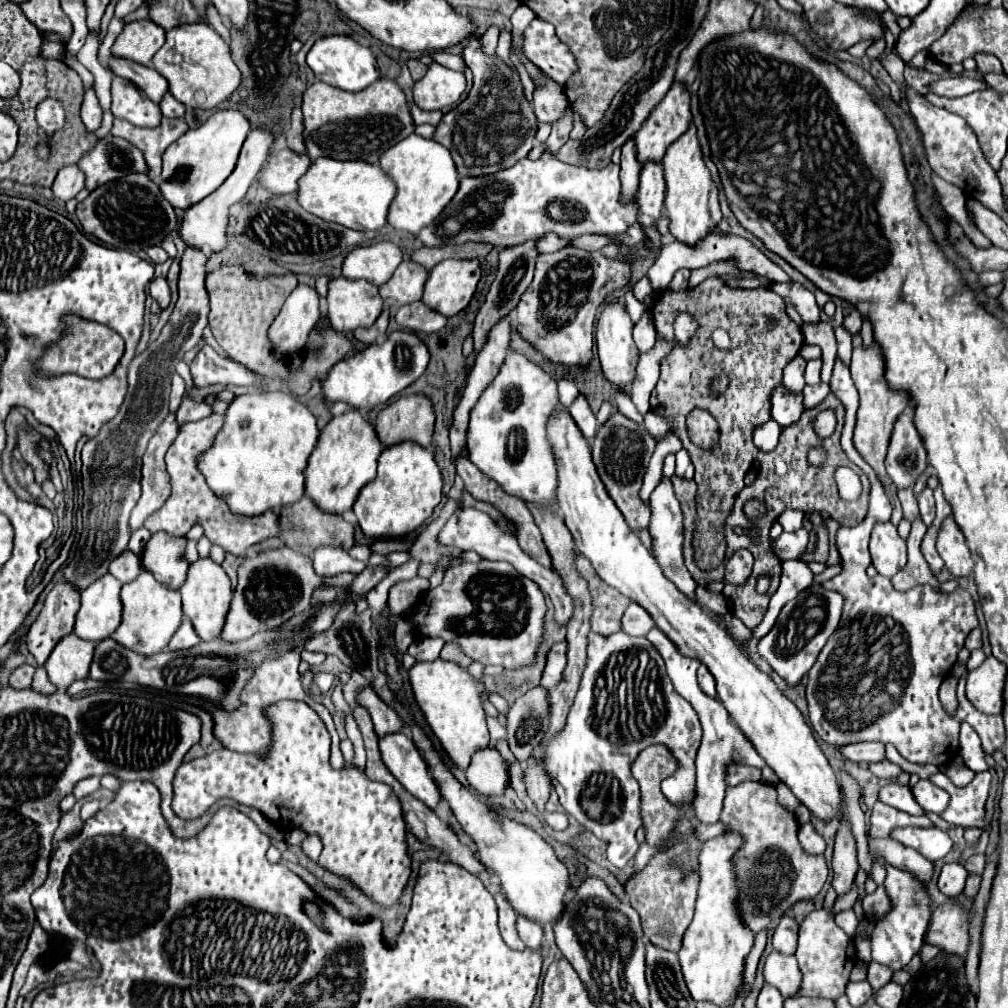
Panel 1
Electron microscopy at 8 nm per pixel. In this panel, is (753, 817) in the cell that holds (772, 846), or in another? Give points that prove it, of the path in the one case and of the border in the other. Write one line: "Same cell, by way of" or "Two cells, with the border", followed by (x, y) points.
Same cell, by way of (768, 832)

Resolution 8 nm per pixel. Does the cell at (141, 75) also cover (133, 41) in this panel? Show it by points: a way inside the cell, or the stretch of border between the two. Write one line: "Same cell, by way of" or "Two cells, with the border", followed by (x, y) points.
Two cells, with the border (112, 55), (122, 57), (123, 59), (133, 60), (134, 62), (139, 62), (140, 64), (144, 64), (144, 66), (153, 67)

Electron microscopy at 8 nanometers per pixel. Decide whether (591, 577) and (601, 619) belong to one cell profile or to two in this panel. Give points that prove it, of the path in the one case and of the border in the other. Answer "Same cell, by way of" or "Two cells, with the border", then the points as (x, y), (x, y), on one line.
Same cell, by way of (595, 598)

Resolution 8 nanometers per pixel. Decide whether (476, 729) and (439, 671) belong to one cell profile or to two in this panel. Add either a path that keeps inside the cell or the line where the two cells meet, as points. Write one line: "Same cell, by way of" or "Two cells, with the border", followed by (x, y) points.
Same cell, by way of (455, 701)

